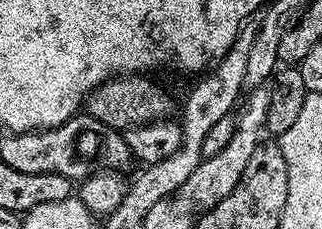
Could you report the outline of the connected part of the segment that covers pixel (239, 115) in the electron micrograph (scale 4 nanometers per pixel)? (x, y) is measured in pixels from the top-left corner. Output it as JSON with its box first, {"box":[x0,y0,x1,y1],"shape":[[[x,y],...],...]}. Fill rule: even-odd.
{"box":[180,88,270,211],"shape":[[[269,88],[251,89],[241,98],[236,109],[236,120],[232,139],[228,139],[228,147],[211,157],[203,157],[202,161],[188,175],[188,183],[184,183],[180,190],[180,197],[186,205],[198,211],[211,209],[224,195],[232,195],[232,187],[240,183],[240,175],[244,175],[244,167],[248,167],[248,159],[252,159],[252,151],[263,140],[266,120],[268,119],[268,99],[270,98]]]}

